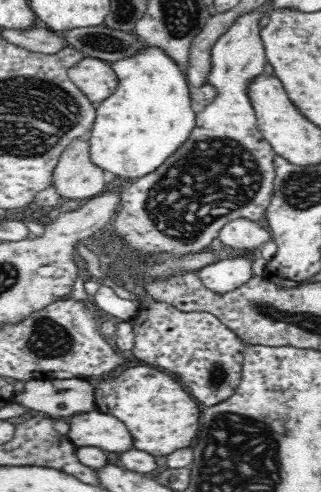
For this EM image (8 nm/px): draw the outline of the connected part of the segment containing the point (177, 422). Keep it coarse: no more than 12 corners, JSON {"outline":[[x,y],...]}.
{"outline":[[150,365],[96,381],[96,408],[133,446],[167,456],[191,446],[197,401]]}

